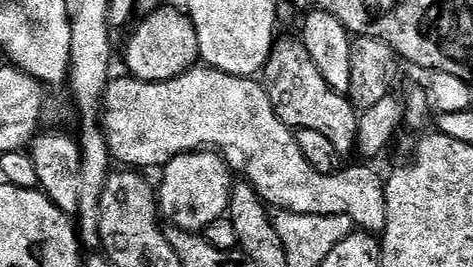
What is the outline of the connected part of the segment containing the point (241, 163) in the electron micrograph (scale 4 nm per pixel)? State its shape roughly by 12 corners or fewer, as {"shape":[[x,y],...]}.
{"shape":[[198,64],[110,81],[109,151],[206,148],[270,207],[387,224],[372,165],[307,162],[268,89]]}

